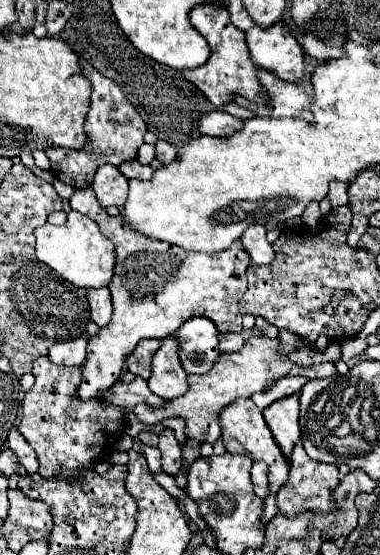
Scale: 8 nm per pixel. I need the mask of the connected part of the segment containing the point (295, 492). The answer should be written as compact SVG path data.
M297 441L293 455L291 455L291 477L287 479L287 485L283 485L283 489L279 489L279 493L277 493L277 507L287 517L293 517L301 511L331 513L337 509L331 499L331 491L335 489L335 485L339 485L337 465L335 463L321 463L321 461L307 457L303 443Z

